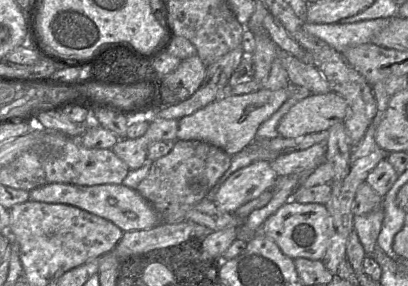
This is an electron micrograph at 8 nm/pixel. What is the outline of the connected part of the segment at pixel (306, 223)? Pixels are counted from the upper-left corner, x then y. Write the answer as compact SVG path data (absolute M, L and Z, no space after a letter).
M290 200L264 222L260 232L272 239L281 252L292 260L322 261L330 238L330 215L325 205Z

